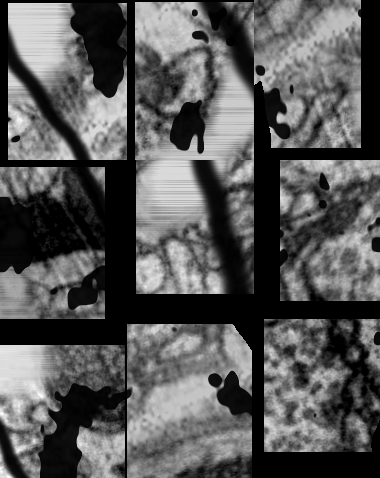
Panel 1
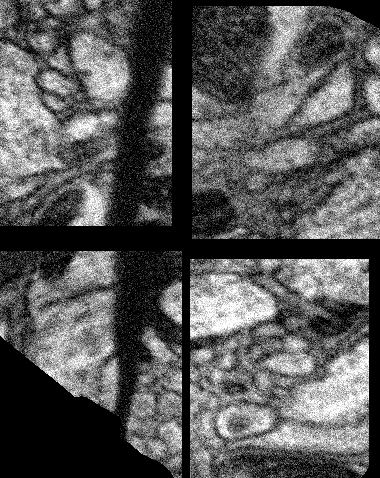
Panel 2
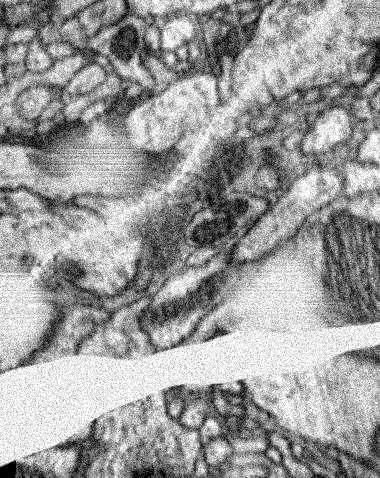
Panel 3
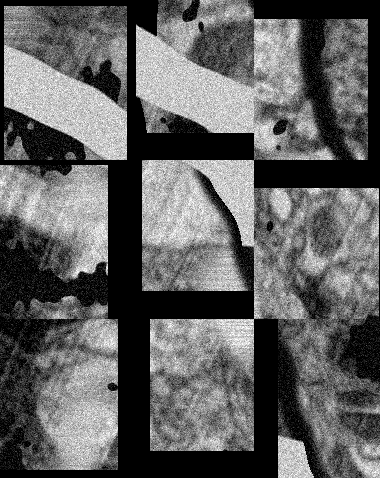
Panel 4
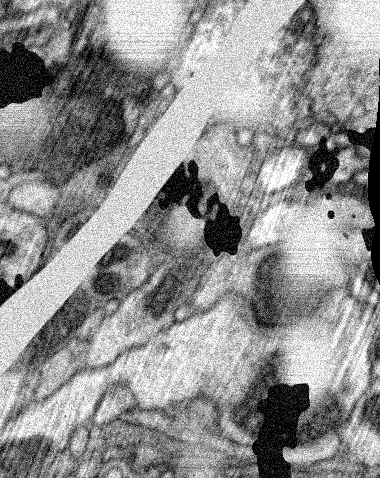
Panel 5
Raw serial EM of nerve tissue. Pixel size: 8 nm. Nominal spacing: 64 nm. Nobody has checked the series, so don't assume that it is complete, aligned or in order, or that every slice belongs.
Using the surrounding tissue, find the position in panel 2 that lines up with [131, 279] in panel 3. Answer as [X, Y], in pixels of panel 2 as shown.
[103, 184]

